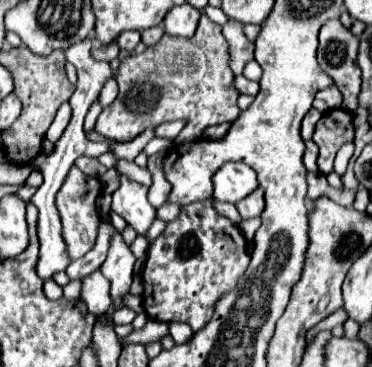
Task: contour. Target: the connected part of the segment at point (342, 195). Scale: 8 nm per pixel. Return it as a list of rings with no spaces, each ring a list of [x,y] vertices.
[[[330,188],[326,192],[326,196],[332,198],[332,200],[336,200],[340,206],[352,206],[354,194],[356,194],[356,190],[336,190],[336,188]]]

